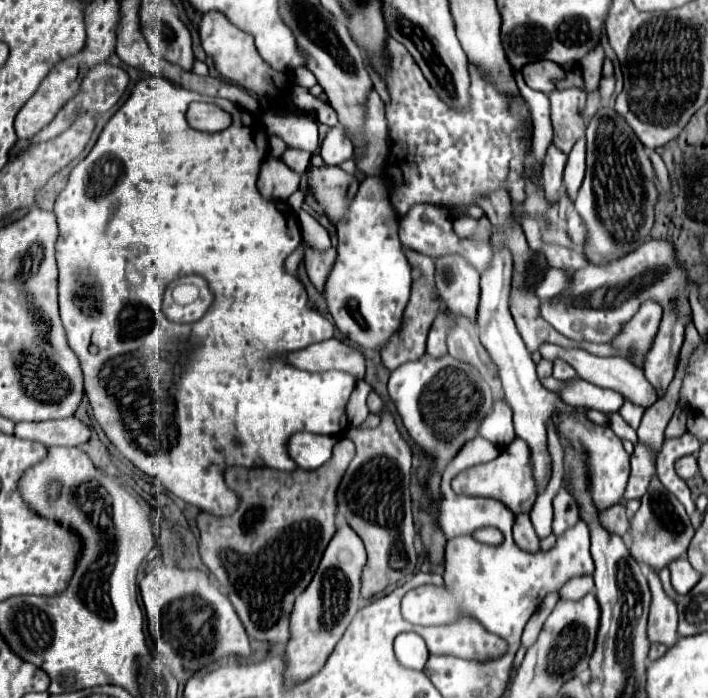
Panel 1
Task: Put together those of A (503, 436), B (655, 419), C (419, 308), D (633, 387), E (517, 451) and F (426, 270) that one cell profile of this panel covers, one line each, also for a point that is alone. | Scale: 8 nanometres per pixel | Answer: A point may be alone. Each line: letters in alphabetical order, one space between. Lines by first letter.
A
B
C F
D
E

